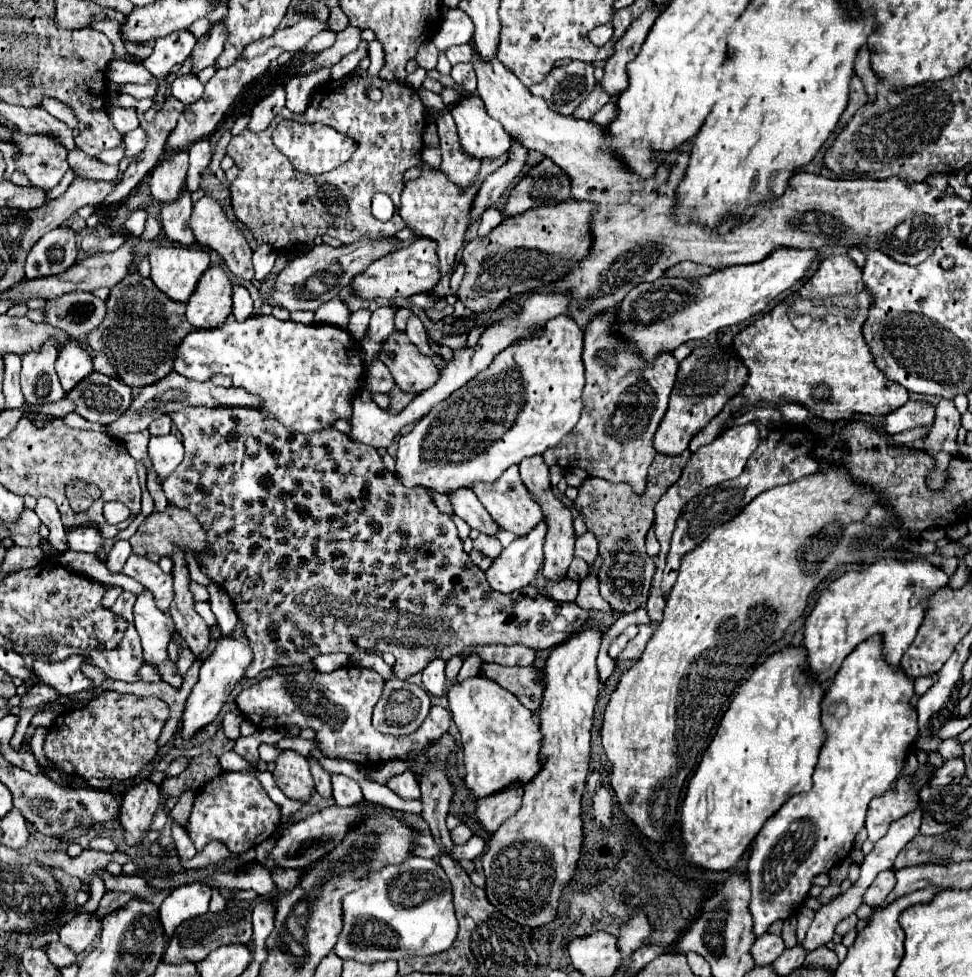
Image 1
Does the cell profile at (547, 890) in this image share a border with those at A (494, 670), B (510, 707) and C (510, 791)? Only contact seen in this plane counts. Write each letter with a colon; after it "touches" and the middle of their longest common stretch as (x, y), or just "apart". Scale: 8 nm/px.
A: touches (542, 693)
B: touches (539, 755)
C: touches (514, 811)

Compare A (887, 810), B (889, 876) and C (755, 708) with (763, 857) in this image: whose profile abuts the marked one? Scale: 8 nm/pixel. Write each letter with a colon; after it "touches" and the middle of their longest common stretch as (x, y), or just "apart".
A: touches (874, 797)
B: apart
C: touches (812, 771)

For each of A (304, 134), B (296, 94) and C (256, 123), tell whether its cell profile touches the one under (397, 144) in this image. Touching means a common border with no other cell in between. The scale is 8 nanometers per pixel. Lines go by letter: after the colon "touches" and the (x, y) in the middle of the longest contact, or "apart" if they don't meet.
A: touches (312, 122)
B: touches (305, 108)
C: touches (268, 125)

